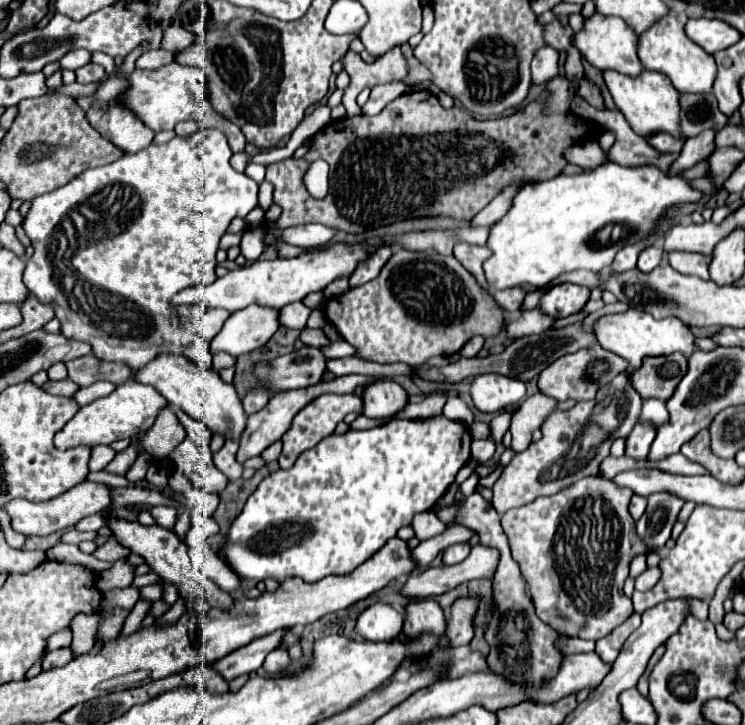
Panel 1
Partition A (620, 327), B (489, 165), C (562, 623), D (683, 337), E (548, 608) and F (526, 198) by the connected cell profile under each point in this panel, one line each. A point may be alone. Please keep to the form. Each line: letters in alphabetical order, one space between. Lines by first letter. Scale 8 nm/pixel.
A D
B
C E
F

